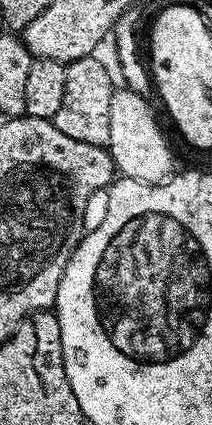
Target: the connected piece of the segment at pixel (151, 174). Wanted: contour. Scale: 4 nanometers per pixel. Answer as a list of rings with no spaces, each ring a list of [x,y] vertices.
[[[114,89],[111,96],[111,132],[107,149],[120,177],[140,182],[164,182],[175,170],[173,150],[145,97],[144,93],[136,90]]]

